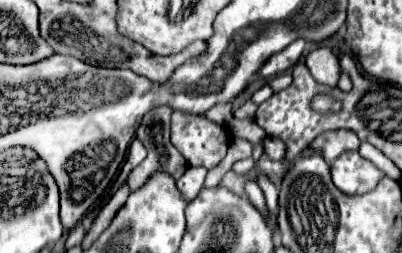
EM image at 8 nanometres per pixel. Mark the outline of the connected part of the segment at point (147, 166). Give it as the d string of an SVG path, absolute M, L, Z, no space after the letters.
M160 106L144 116L144 122L138 126L136 138L144 144L148 156L136 170L132 170L128 178L130 190L140 188L156 170L166 170L176 180L184 174L184 158L170 142L170 114L170 108Z

